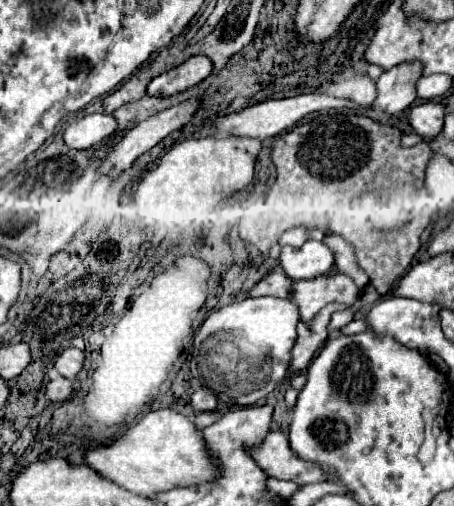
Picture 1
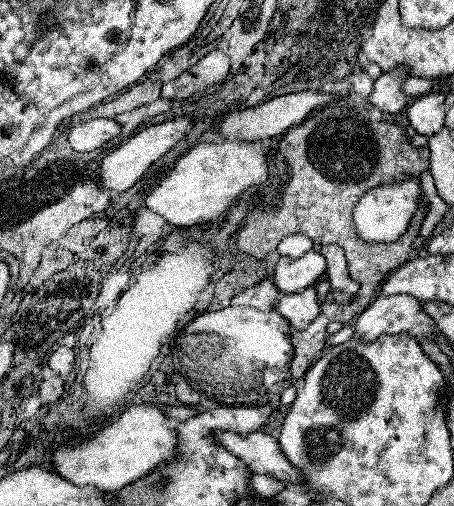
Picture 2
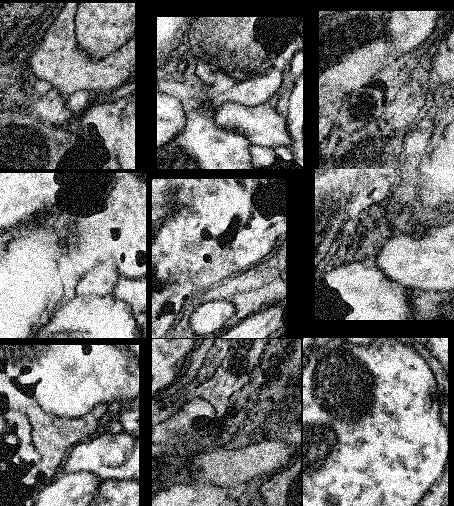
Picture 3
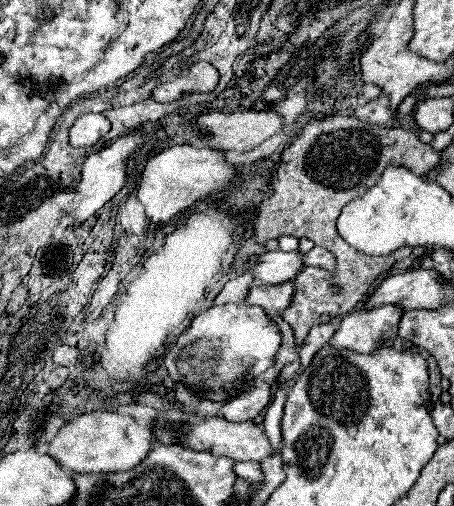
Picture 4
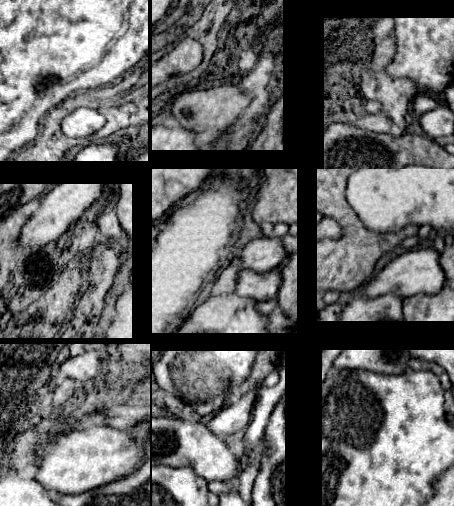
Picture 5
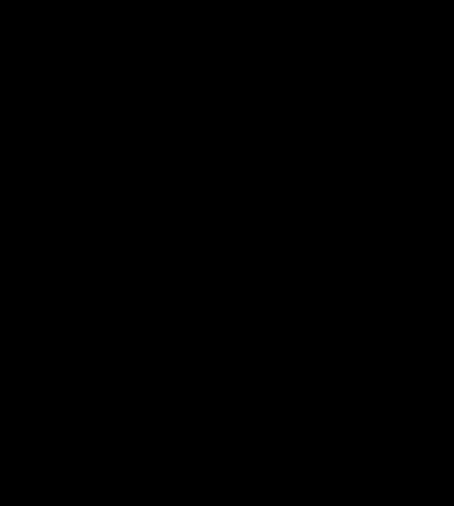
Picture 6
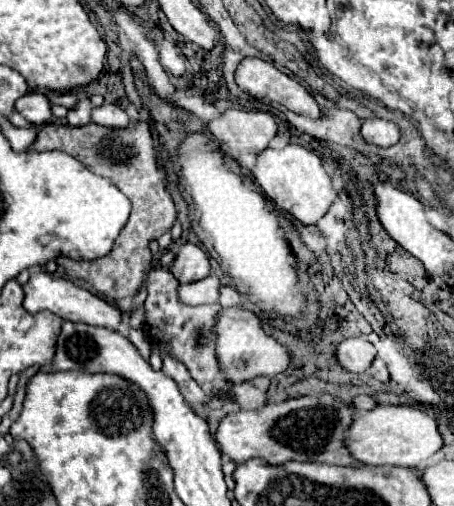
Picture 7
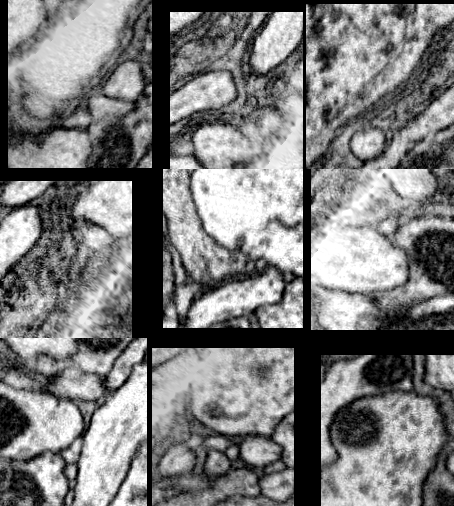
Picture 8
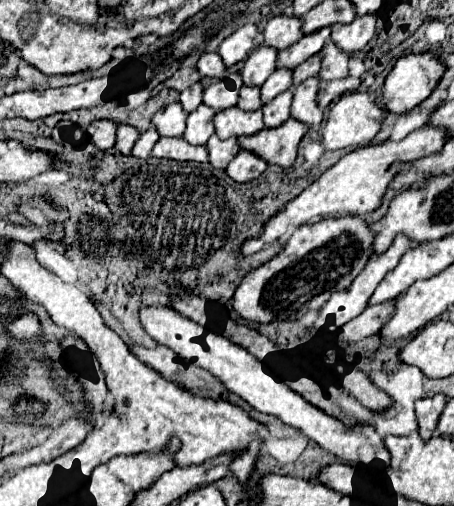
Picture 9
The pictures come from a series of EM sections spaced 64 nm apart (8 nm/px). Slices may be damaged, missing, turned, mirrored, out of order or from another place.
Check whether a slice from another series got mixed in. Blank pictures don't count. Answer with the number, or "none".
9

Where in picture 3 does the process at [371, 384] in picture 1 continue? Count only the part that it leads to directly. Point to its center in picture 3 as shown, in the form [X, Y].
[363, 426]

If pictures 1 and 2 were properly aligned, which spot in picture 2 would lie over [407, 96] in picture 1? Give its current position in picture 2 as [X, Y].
[412, 93]

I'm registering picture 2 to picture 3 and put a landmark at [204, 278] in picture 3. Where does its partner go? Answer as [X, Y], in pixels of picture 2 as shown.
[79, 98]

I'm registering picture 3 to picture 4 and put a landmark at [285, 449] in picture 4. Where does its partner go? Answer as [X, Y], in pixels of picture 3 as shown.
[291, 132]

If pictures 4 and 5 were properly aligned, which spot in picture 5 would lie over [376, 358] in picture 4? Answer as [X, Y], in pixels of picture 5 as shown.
[389, 371]

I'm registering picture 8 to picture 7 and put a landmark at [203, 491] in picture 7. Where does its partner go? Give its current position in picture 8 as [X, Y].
[97, 481]

